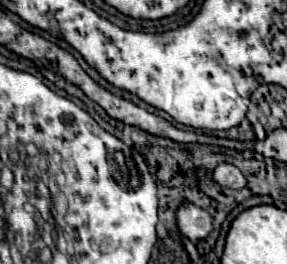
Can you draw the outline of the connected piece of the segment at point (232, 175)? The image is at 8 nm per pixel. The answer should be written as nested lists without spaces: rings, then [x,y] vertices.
[[[222,163],[214,169],[214,181],[222,187],[232,187],[232,189],[242,189],[246,185],[246,179],[244,175],[234,167],[234,165],[228,165],[228,163]]]

